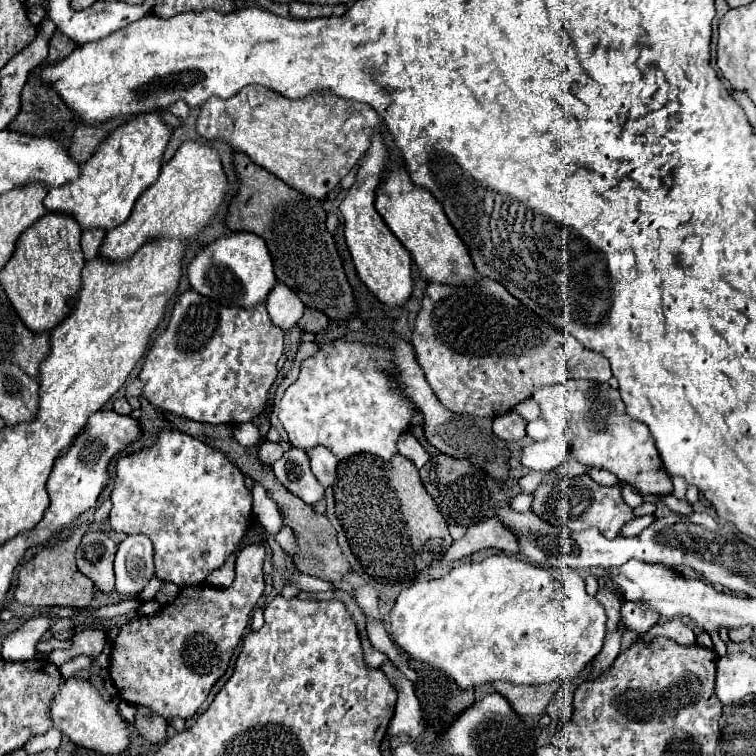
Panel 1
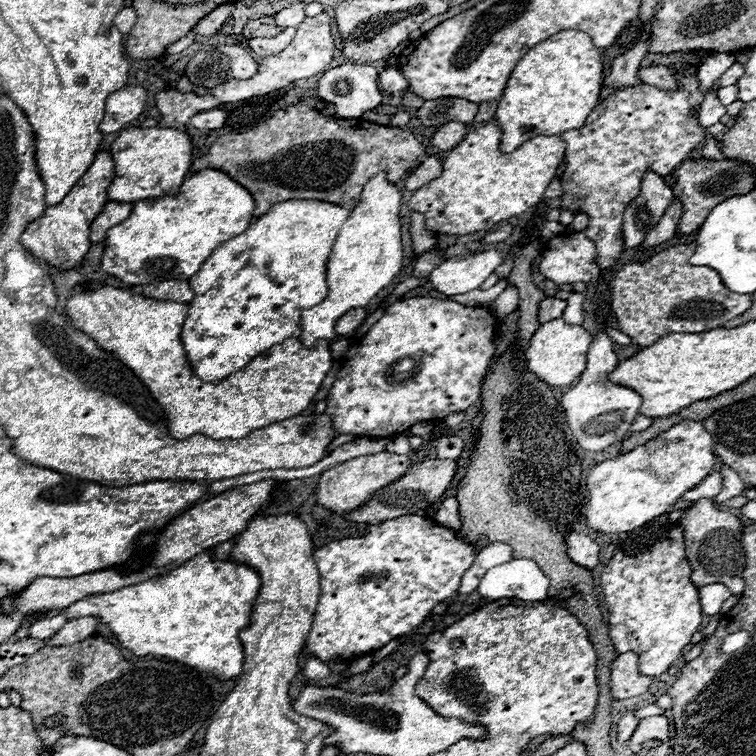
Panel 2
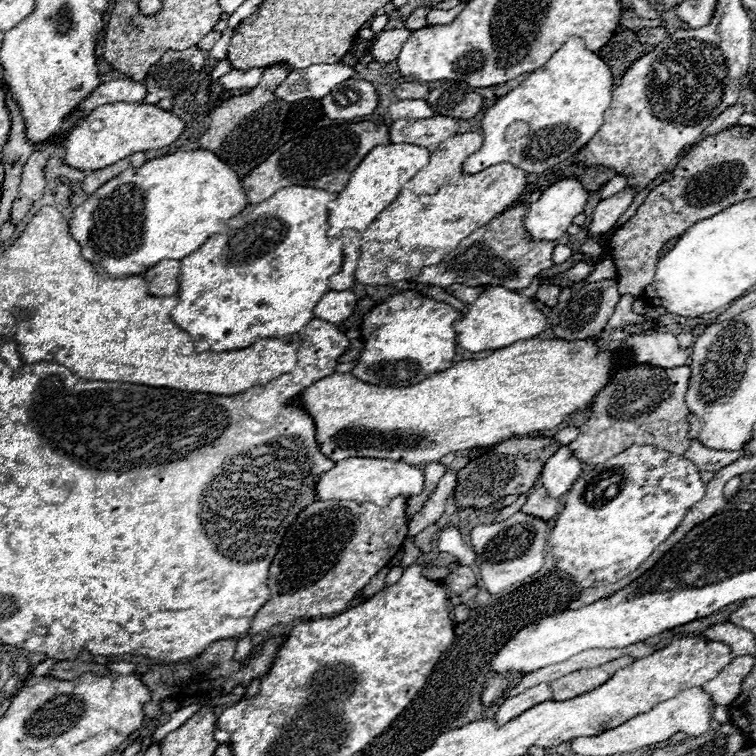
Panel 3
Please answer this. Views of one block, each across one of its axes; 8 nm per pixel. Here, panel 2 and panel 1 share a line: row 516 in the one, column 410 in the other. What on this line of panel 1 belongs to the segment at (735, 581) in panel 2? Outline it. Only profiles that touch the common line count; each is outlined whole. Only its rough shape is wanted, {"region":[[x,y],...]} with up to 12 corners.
{"region":[[386,662],[390,684],[398,690],[390,736],[406,734],[430,744],[436,732],[422,724],[412,682]]}

